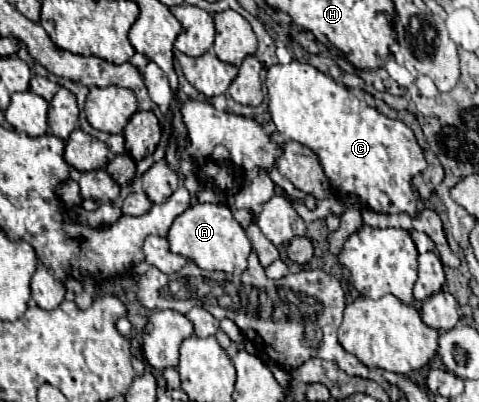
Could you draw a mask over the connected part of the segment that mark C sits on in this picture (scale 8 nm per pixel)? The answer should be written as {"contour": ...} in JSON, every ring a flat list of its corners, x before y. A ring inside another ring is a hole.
{"contour":[[292,60,290,64,270,66,266,76,266,88,270,98,270,116,278,132,288,140,312,148,320,156,324,174,330,180,330,186,338,192,336,196,356,194,358,200,372,210,386,214,406,212,410,216,416,216,416,196,412,190,412,178,426,168,426,160,412,130,402,120,392,120,380,114,376,108,366,106,346,86,336,84,330,76,298,60]]}

